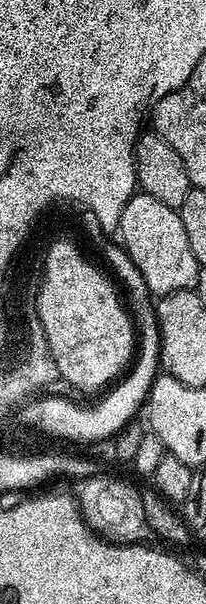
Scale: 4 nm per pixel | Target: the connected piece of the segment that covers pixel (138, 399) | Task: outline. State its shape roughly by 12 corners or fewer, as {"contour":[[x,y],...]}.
{"contour":[[121,244],[102,254],[126,285],[137,360],[99,404],[39,397],[25,410],[50,435],[92,442],[122,429],[161,369],[150,290]]}

